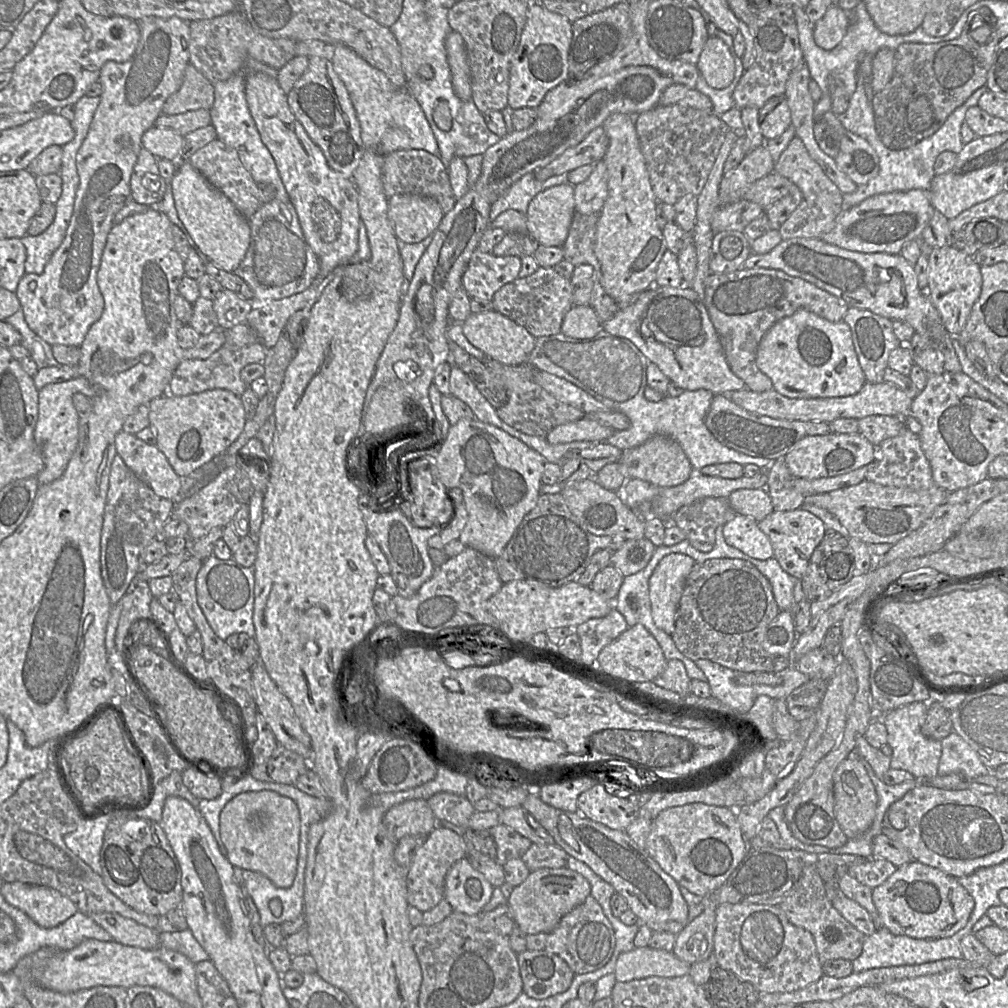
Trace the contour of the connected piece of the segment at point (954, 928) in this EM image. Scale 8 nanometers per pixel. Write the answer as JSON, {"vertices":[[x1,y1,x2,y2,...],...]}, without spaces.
{"vertices":[[912,861,897,867,882,884,872,889,880,925,894,935,915,939,949,938,963,929,974,909,974,899,954,878,936,868]]}

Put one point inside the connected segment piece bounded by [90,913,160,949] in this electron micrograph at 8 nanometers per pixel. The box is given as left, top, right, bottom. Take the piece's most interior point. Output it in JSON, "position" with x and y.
{"position":[125,931]}

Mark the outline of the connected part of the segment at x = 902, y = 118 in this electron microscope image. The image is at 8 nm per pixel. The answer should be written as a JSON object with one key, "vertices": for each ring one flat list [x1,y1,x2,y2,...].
{"vertices":[[973,11,970,14,962,34,956,39,936,44,905,42,894,51,893,77,883,90,872,98,876,131,887,148,902,150,932,136,956,108,961,106,977,89,986,86,991,61,1001,40,996,31,992,31,992,25,990,25,991,35,985,43,978,43,972,39,969,32,975,31,984,22,986,16,984,12,982,17,970,24,970,20,976,13]]}

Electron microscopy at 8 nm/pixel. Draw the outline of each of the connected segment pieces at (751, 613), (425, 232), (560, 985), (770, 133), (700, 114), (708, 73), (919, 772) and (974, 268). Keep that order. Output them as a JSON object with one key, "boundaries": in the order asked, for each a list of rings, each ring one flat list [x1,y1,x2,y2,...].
{"boundaries":[[[715,558,695,563,688,574,676,613,675,629,670,635,677,649,696,661,708,659,737,672,782,672,790,666,790,655,780,657,769,654,762,647,768,625,780,609,767,578,749,561]],[[395,194,388,198,388,218,397,239,405,243,419,243,433,235,444,215,431,197]],[[525,950,517,955,523,992,534,999,545,999,565,992,575,973,558,955,540,950]],[[780,97,771,98,758,113,761,133,766,140,774,139,782,135,791,125,791,111,787,102,780,103]],[[656,106,634,116,640,149,652,191,659,203,673,205,683,196,697,197,715,163,730,127,713,112,688,106]],[[709,36,696,64,700,75,714,89,724,89,733,81,735,64,727,45,717,36]],[[914,702,888,711,882,716,888,732,887,744,892,748,891,768,908,771,917,780,931,780,938,775,942,754,941,741,927,738,921,731,928,703]],[[945,246,933,248,928,257,927,295,940,313,942,323,952,336,964,329,972,307,982,288,981,267,974,257,955,248]]]}

